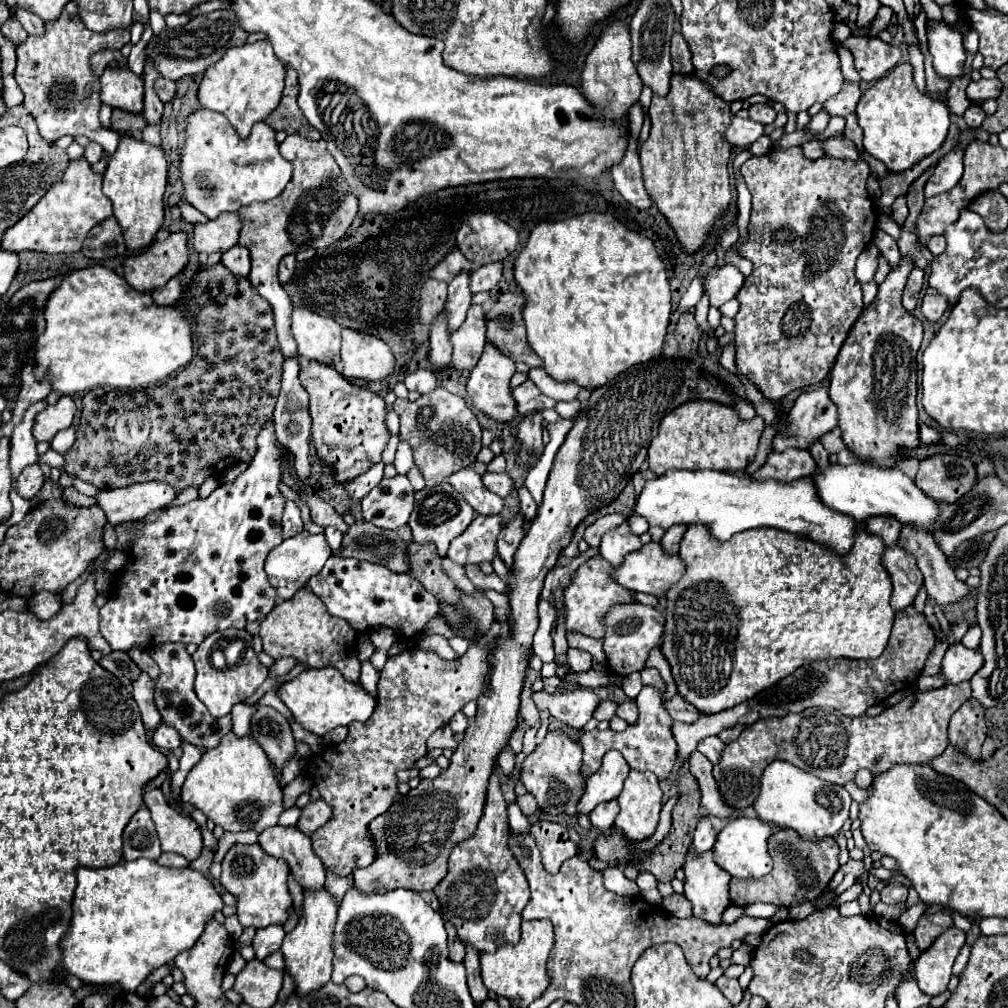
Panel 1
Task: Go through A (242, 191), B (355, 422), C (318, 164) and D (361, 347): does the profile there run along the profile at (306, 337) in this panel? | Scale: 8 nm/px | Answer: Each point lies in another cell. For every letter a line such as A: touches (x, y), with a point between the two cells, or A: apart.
A: apart
B: touches (316, 360)
C: touches (293, 335)
D: touches (341, 342)

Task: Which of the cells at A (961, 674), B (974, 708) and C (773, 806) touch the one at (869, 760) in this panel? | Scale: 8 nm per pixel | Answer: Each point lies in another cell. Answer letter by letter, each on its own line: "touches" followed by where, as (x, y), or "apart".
A: touches (958, 683)
B: touches (952, 716)
C: touches (800, 769)

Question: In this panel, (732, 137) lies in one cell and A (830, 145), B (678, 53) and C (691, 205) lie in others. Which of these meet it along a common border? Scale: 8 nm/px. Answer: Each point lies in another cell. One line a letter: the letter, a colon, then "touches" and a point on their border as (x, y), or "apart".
A: apart
B: apart
C: touches (726, 130)

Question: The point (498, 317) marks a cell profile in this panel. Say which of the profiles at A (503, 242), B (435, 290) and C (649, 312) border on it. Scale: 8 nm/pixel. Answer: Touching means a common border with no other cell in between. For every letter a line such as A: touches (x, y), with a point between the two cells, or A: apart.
A: apart
B: apart
C: touches (525, 329)

